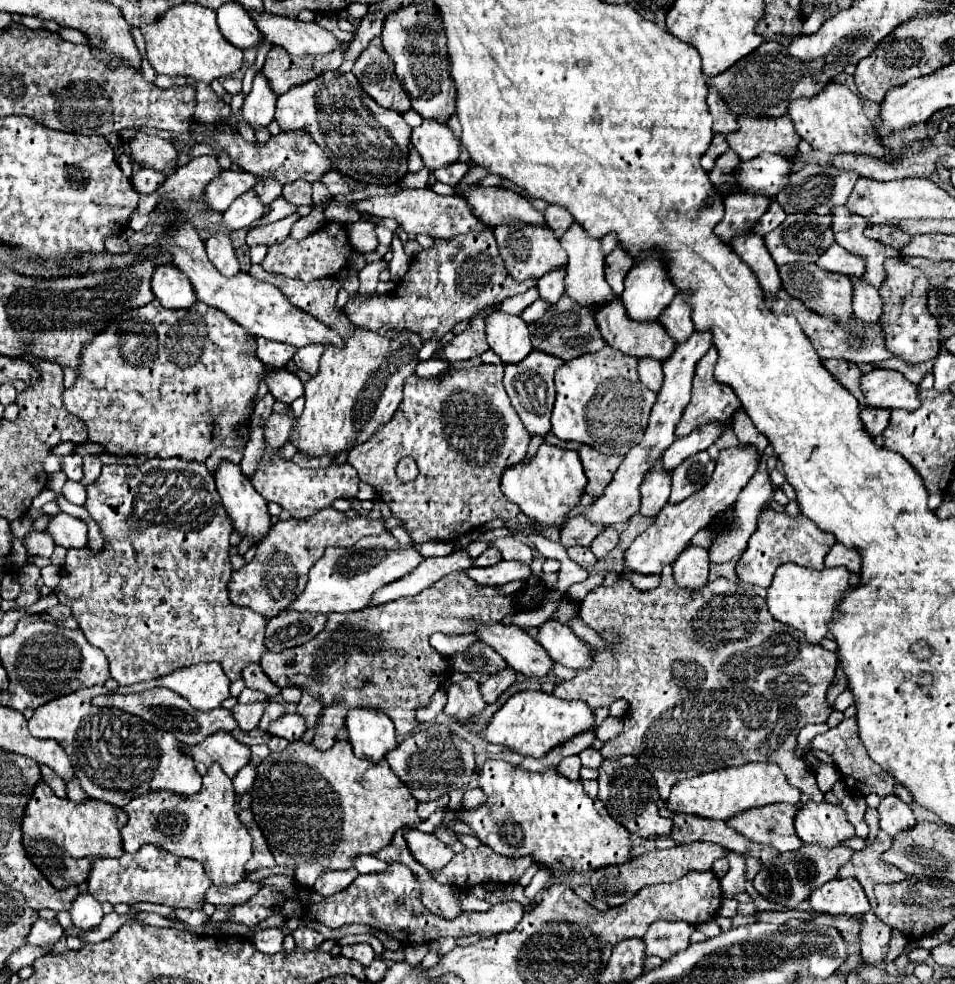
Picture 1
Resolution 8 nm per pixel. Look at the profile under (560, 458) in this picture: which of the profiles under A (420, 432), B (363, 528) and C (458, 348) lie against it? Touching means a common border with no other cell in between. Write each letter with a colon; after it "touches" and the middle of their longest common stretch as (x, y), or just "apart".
A: touches (503, 492)
B: apart
C: apart

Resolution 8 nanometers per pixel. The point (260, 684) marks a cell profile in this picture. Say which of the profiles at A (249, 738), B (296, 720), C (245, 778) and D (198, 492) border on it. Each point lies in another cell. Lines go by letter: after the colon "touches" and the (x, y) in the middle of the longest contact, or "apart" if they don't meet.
A: apart
B: apart
C: apart
D: touches (246, 666)

